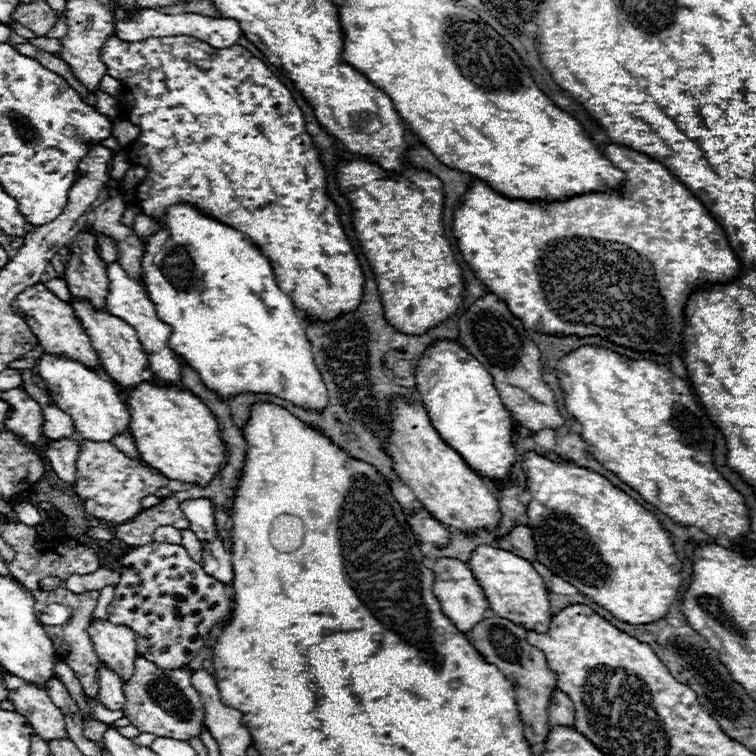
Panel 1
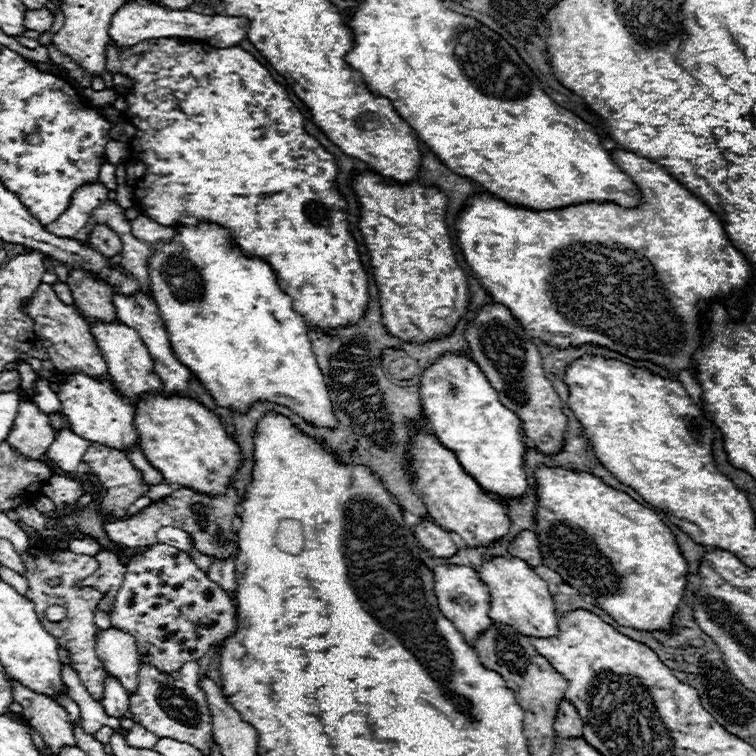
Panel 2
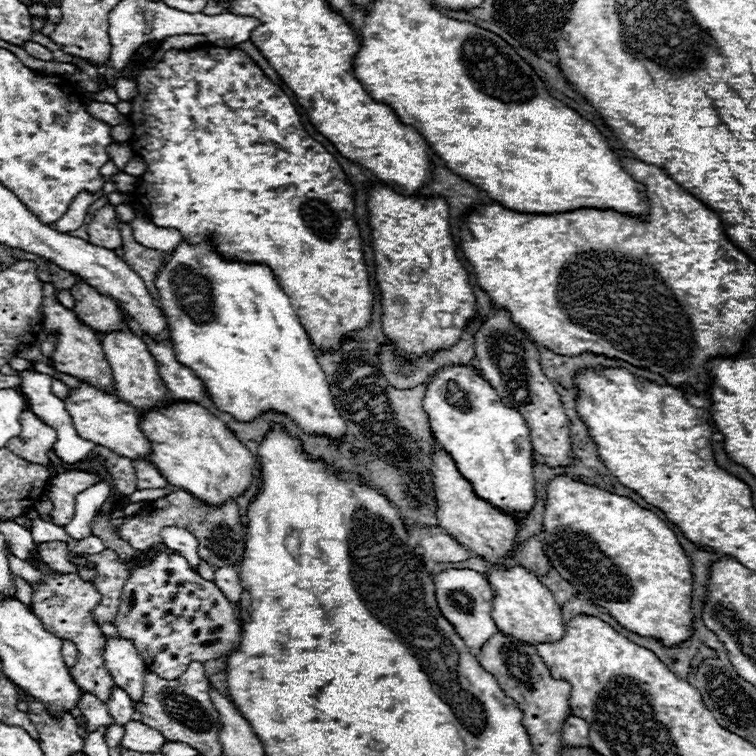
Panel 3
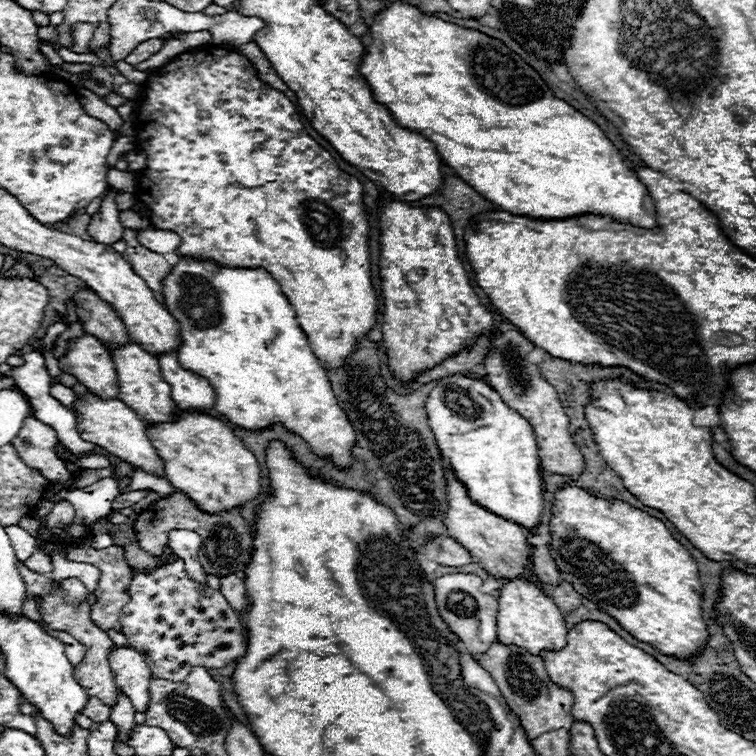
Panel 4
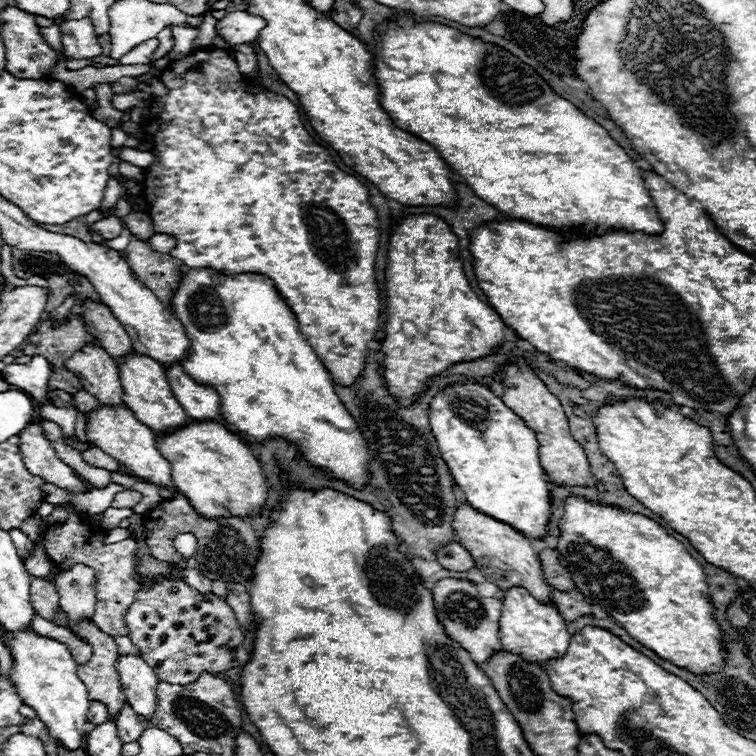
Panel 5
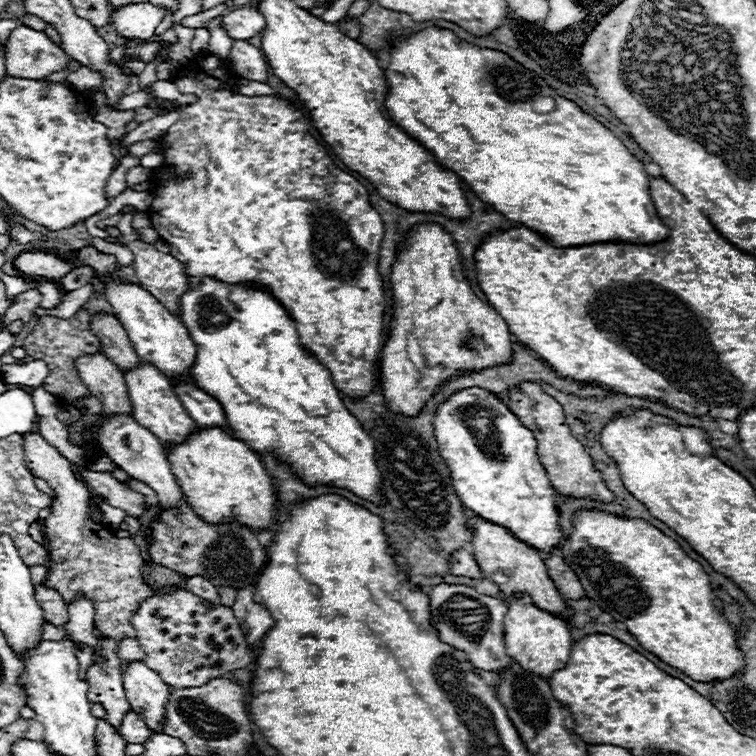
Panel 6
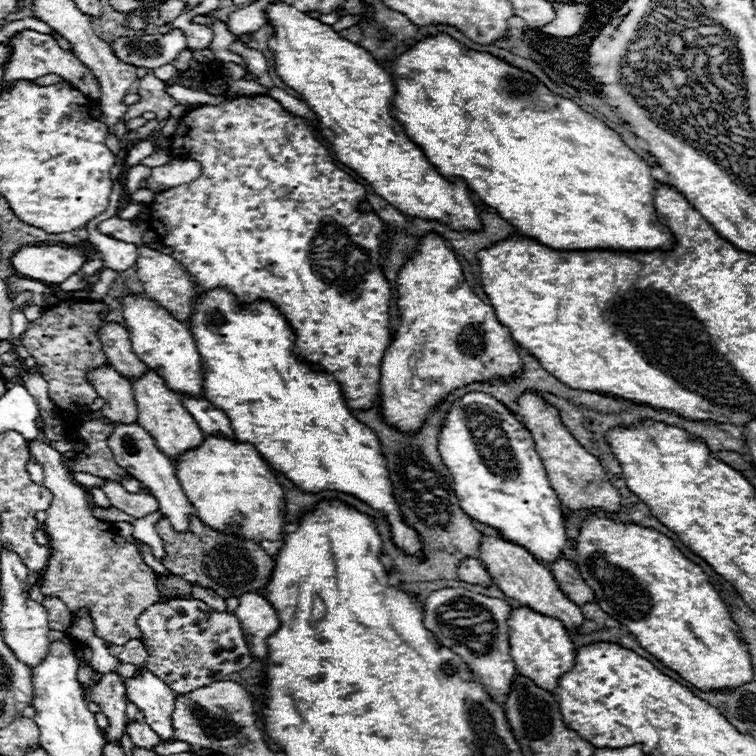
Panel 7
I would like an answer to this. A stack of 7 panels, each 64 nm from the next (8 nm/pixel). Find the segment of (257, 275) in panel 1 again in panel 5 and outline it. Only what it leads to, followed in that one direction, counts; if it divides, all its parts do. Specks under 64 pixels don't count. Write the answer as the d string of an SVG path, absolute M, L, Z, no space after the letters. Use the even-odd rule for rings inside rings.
M186 270L180 282L172 298L172 312L184 324L192 342L192 354L184 360L182 368L200 384L216 388L224 420L252 442L282 438L296 444L300 456L312 468L326 468L330 476L338 476L338 480L346 480L346 484L354 484L354 488L364 488L366 480L370 480L370 470L366 468L366 440L362 440L362 432L358 432L358 424L354 424L350 412L342 408L330 374L306 344L306 338L298 330L296 316L280 298L274 282L254 274L228 278L212 270Z

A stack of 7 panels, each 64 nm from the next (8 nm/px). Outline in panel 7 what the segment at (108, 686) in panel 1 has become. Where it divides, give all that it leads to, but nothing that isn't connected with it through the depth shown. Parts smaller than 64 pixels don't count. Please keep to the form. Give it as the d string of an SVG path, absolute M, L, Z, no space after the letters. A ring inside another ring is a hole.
M132 722L132 724L128 724L126 726L126 734L136 744L136 748L146 748L146 750L152 750L162 740L162 738L158 738L158 734L146 722Z

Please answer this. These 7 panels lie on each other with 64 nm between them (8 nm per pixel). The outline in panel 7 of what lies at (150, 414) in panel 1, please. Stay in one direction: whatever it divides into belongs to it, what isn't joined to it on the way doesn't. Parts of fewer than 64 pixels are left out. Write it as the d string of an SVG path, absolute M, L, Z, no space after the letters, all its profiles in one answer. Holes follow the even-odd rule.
M206 436L198 450L186 452L176 462L176 472L182 490L194 504L196 516L206 520L212 528L234 532L236 536L254 540L256 544L264 540L282 540L286 514L284 488L278 484L272 468L254 446L232 442L222 436ZM230 526L234 526L234 530L230 530Z

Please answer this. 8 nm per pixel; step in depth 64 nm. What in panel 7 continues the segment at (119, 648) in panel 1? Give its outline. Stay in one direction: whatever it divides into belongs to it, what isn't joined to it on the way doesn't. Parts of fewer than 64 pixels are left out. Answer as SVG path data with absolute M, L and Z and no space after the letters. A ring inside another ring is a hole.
M144 670L142 678L126 678L126 694L138 706L144 722L162 738L174 740L172 712L176 702L176 692L168 688L158 676Z

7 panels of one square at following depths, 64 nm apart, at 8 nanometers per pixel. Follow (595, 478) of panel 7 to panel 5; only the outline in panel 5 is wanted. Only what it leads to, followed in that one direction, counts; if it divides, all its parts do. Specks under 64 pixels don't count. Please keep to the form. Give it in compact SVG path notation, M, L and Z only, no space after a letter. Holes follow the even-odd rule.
M522 362L516 366L510 366L506 370L506 378L502 382L504 396L502 400L510 406L510 410L518 412L522 420L526 420L528 428L534 428L536 440L540 446L540 464L546 470L548 478L560 486L596 486L598 492L606 492L604 484L598 484L598 480L590 472L588 456L584 448L572 438L568 428L568 418L562 410L562 404L550 390L544 386L544 382Z

